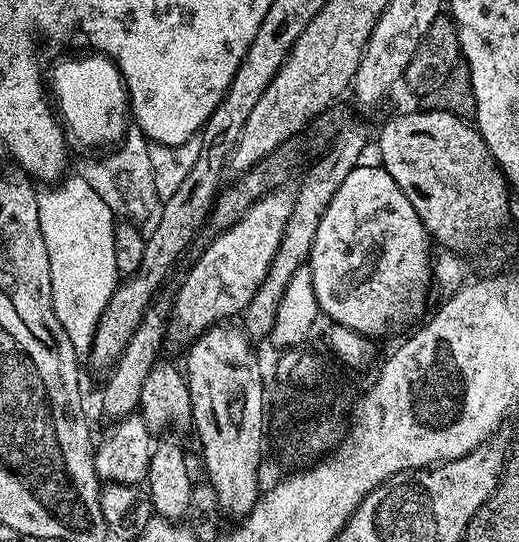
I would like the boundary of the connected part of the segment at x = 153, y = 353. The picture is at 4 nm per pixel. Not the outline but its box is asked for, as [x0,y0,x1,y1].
[101,294,173,418]

